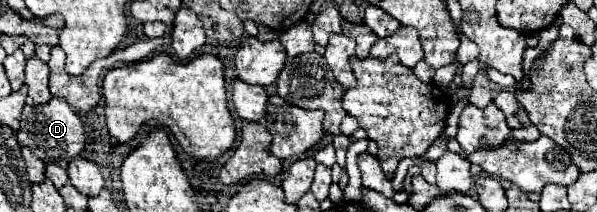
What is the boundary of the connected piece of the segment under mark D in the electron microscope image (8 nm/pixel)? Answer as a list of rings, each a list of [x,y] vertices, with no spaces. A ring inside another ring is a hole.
[[[50,98],[50,102],[38,104],[38,106],[24,106],[22,122],[16,138],[22,146],[28,146],[30,150],[34,150],[34,154],[44,164],[58,164],[62,168],[66,168],[68,162],[84,150],[82,122],[74,114],[74,108],[70,108],[70,104],[62,98]]]

